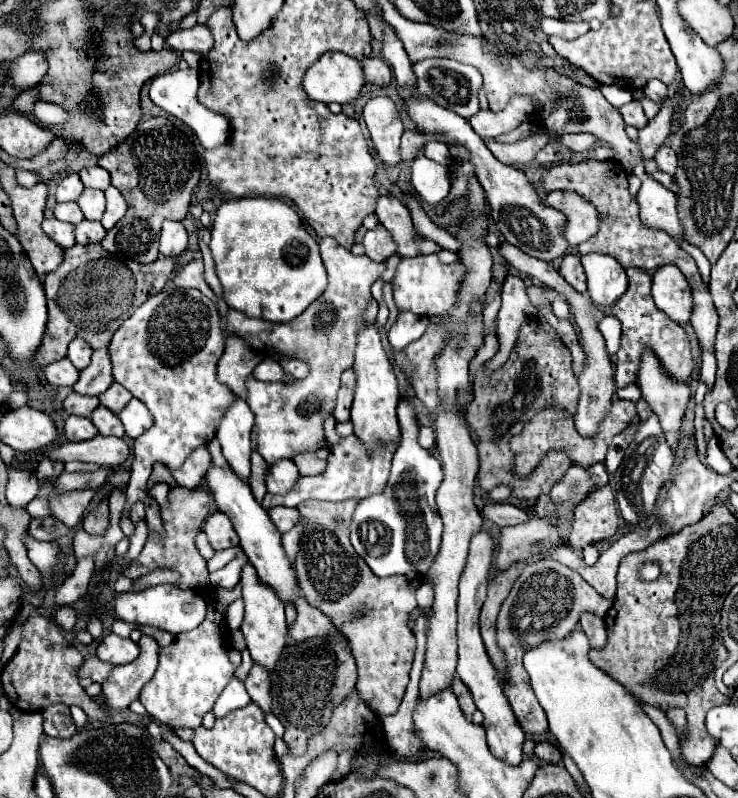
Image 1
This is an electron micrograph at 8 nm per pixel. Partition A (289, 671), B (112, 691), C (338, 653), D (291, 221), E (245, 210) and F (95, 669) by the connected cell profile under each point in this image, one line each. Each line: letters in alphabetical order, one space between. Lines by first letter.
A C
B
D E
F

